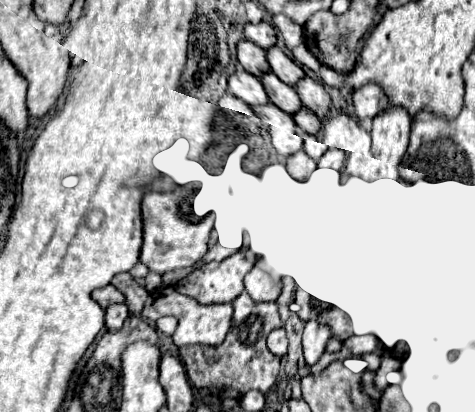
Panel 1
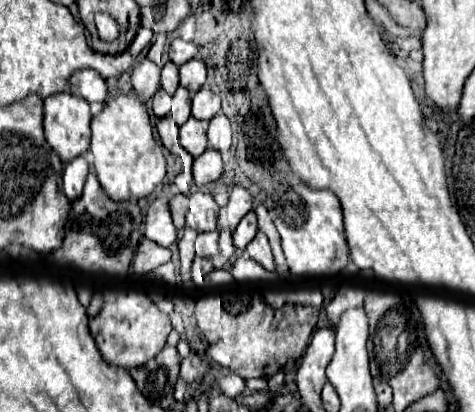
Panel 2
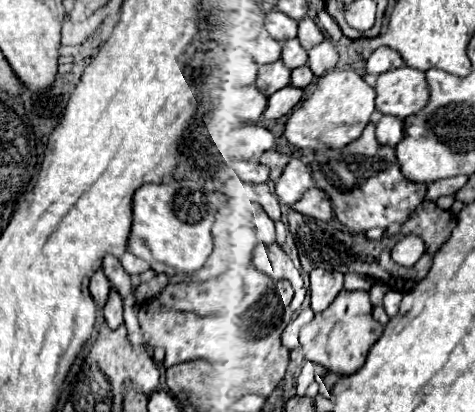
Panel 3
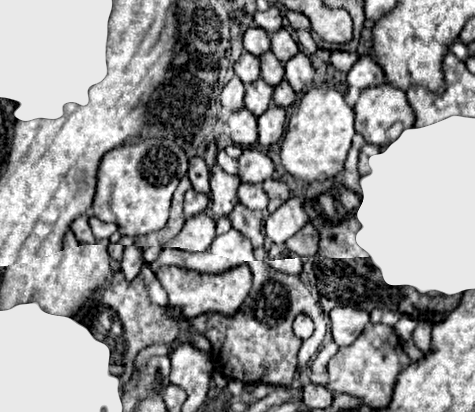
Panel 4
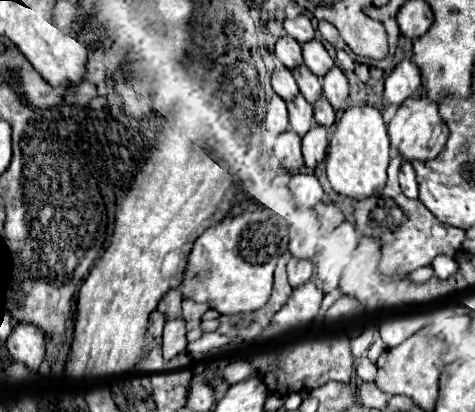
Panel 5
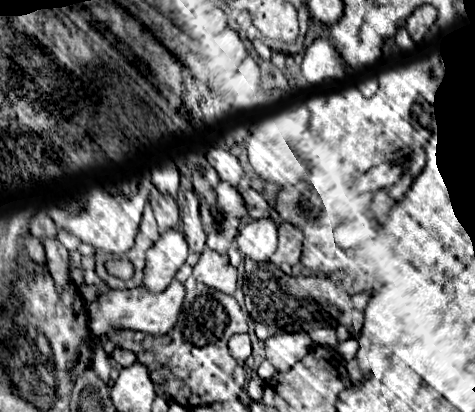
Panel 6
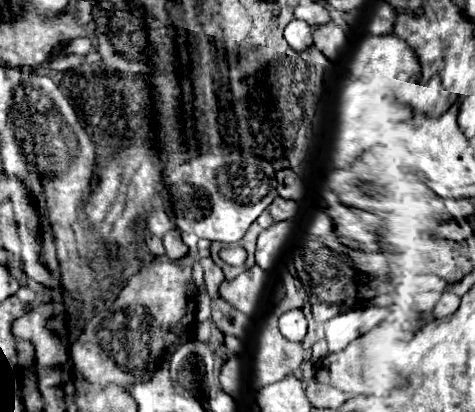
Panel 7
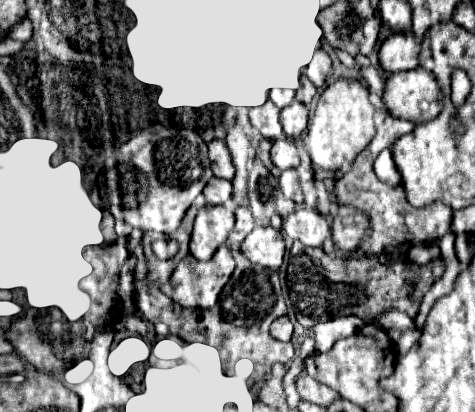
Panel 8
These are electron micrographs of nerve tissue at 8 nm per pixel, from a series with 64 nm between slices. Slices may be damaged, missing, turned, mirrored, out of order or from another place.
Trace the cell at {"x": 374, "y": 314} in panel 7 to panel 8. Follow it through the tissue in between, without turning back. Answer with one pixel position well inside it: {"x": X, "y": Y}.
{"x": 328, "y": 333}

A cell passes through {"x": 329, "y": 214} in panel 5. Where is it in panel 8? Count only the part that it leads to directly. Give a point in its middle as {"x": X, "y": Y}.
{"x": 315, "y": 192}

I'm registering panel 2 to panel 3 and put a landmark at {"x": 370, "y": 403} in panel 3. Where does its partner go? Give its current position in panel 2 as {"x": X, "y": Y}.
{"x": 96, "y": 402}

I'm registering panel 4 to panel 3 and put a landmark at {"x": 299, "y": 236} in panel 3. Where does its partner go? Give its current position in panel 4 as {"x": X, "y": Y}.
{"x": 322, "y": 271}

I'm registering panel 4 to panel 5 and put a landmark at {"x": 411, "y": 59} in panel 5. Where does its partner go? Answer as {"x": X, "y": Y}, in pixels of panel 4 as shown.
{"x": 374, "y": 42}

